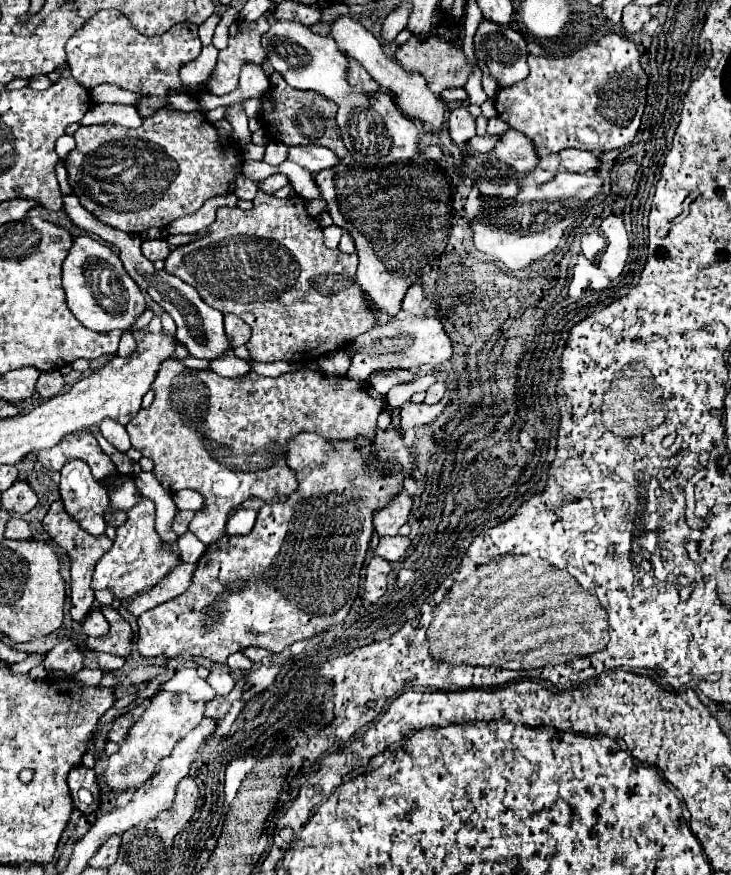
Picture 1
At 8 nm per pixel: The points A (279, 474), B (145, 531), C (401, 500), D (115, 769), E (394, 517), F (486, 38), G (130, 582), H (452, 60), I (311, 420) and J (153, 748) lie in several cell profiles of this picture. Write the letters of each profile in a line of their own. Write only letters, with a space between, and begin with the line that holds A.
A I
B G
C E
D J
F
H

